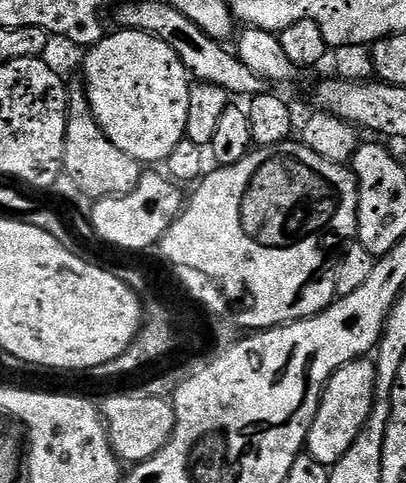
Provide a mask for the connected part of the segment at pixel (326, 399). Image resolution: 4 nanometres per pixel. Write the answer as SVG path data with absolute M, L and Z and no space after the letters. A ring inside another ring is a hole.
M371 360L351 361L334 371L334 375L324 385L324 394L320 396L320 406L308 432L306 453L322 465L336 465L338 459L350 451L350 443L358 439L372 410L375 390L376 366Z

